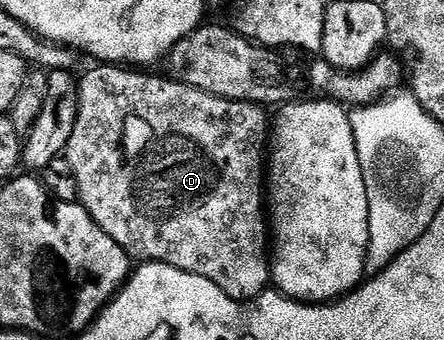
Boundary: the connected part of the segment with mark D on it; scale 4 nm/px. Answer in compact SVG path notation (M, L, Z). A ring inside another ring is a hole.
M97 64L94 70L89 70L85 75L80 75L79 85L77 88L77 123L75 124L75 132L71 136L71 140L67 144L64 157L71 164L71 172L75 172L75 184L77 185L77 197L85 211L95 220L95 224L99 224L99 228L103 228L103 232L107 232L107 236L111 236L111 240L115 240L115 244L119 244L134 259L146 262L162 262L171 268L179 268L188 274L195 276L203 276L207 280L215 283L219 289L225 291L228 298L235 298L239 302L248 302L257 298L260 294L266 293L267 287L271 282L271 234L267 229L267 218L263 213L263 191L267 186L267 143L271 138L271 118L265 115L266 107L255 102L236 102L234 98L221 98L217 94L208 94L194 86L188 86L184 80L174 80L172 77L152 78L152 73L142 72L137 68L122 68L117 64Z

